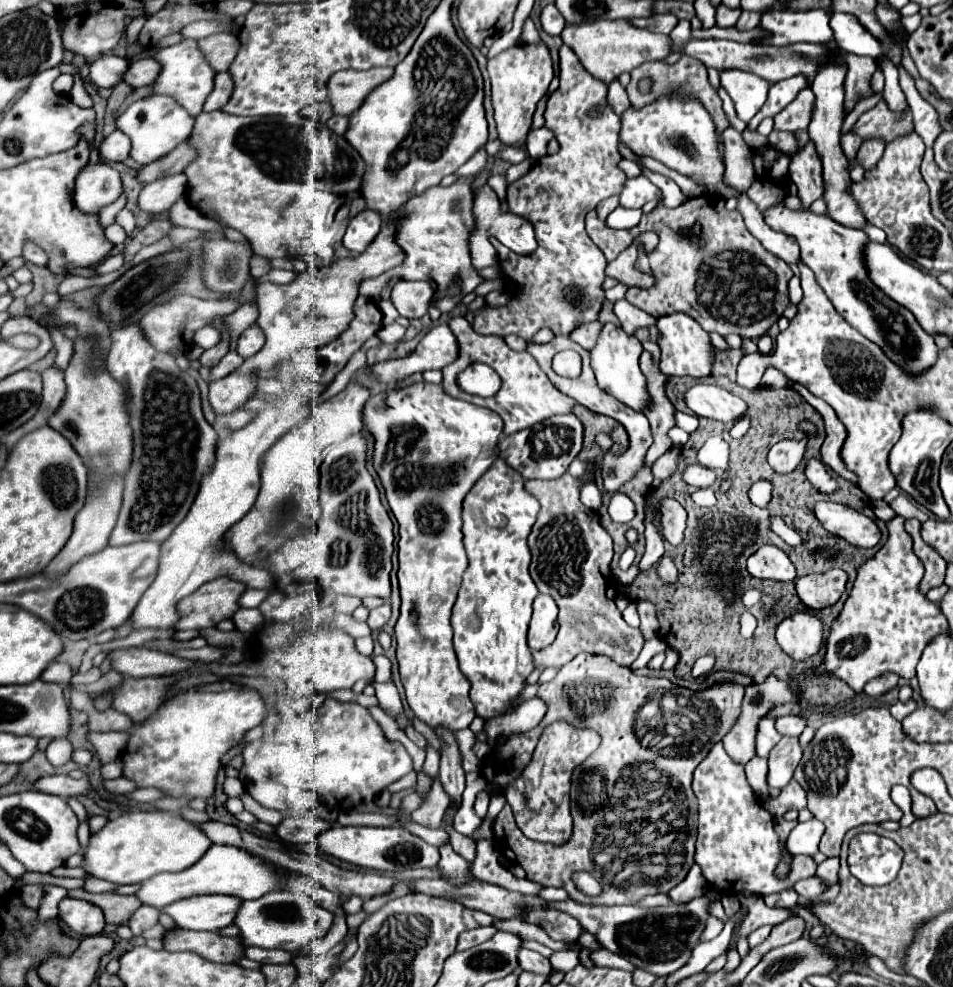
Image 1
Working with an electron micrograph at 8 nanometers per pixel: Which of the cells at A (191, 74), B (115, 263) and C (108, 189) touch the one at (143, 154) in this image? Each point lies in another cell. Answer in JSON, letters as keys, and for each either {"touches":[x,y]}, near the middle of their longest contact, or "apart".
{"A":{"touches":[177,101]},"B":"apart","C":"apart"}

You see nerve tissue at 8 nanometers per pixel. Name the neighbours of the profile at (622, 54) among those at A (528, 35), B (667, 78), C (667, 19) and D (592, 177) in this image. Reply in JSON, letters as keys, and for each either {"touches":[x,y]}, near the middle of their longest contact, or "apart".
{"A":"apart","B":{"touches":[646,62]},"C":{"touches":[647,30]},"D":{"touches":[583,66]}}

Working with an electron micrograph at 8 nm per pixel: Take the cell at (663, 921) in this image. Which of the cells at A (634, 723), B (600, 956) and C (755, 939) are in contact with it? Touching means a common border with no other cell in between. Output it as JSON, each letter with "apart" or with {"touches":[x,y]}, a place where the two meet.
{"A":{"touches":[600,905]},"B":{"touches":[620,955]},"C":"apart"}

